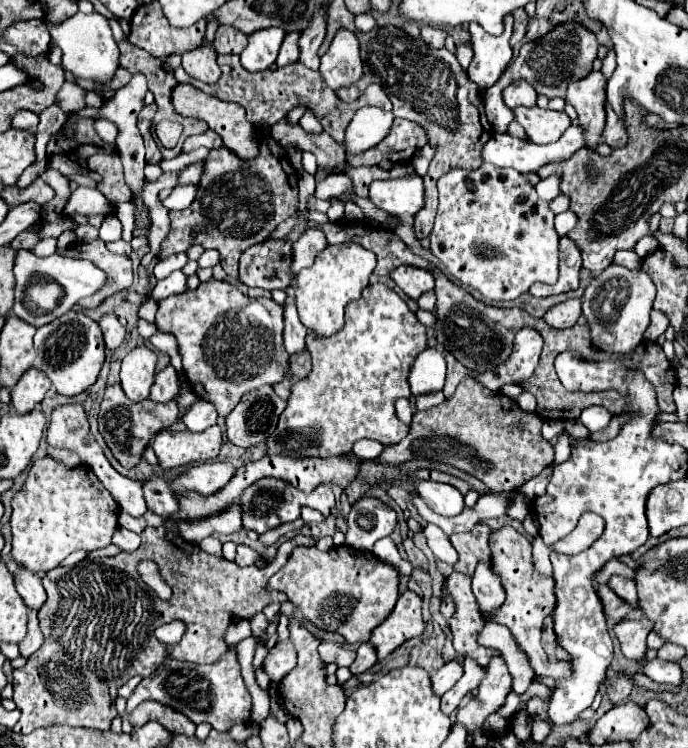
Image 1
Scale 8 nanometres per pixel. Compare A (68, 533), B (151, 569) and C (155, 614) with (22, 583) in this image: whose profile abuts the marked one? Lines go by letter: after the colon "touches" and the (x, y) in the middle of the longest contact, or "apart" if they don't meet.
A: touches (28, 569)
B: apart
C: touches (45, 592)

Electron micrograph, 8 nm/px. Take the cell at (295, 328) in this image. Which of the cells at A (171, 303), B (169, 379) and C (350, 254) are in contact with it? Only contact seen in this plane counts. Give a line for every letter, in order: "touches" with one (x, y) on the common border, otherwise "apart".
A: touches (282, 332)
B: apart
C: touches (298, 317)

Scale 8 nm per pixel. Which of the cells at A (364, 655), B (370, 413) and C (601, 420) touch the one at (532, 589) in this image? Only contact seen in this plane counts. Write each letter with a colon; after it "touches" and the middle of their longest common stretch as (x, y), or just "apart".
A: apart
B: apart
C: apart

